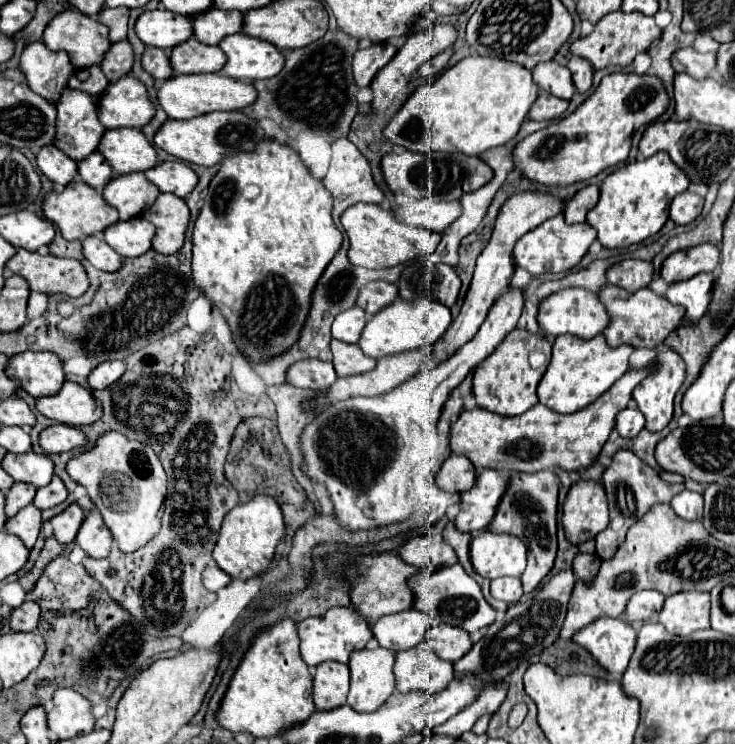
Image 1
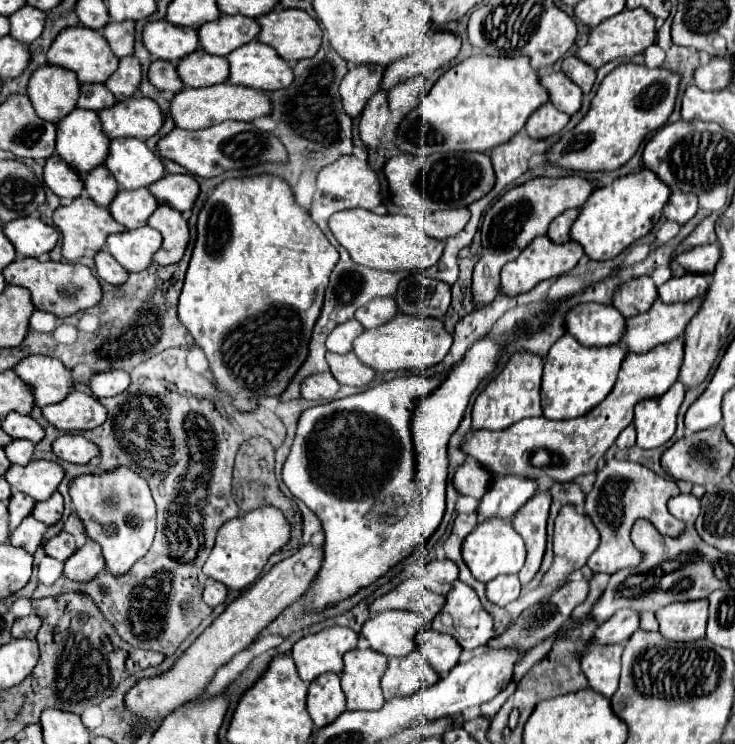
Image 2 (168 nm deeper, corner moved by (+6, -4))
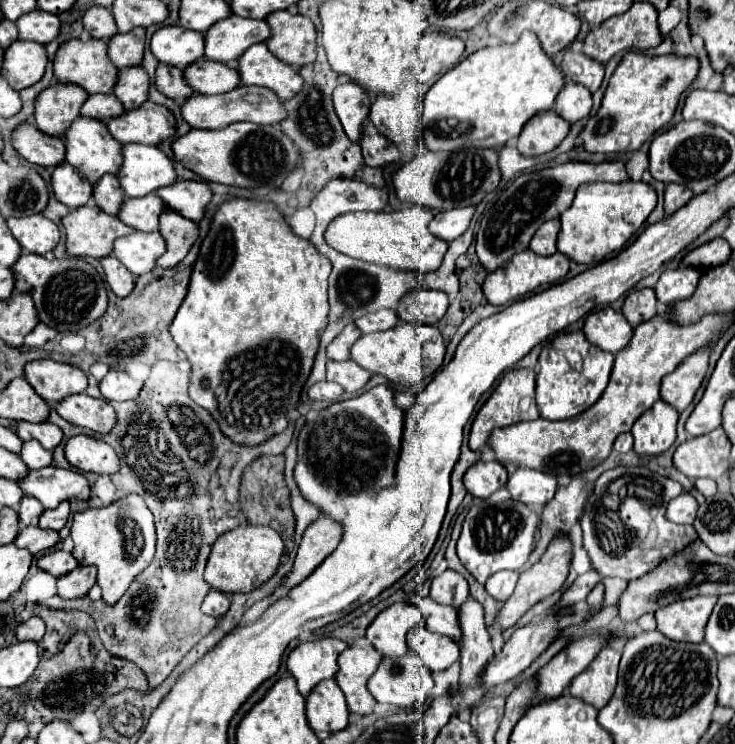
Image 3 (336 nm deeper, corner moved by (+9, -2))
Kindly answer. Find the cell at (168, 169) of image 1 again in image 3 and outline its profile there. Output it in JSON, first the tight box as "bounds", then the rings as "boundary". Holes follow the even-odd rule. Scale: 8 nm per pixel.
{"bounds":[156,180,212,222],"boundary":[[[176,180],[172,186],[156,190],[156,194],[164,200],[164,204],[170,210],[194,222],[198,222],[204,216],[204,208],[212,198],[208,184],[196,180]]]}

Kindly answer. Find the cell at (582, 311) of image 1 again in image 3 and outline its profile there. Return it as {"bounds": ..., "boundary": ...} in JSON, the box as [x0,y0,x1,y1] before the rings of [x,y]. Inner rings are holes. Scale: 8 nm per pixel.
{"bounds":[582,306,632,354],"boundary":[[[610,306],[590,312],[584,320],[582,330],[588,342],[596,344],[600,350],[606,350],[610,354],[620,352],[632,336],[632,326],[628,324],[628,320]]]}

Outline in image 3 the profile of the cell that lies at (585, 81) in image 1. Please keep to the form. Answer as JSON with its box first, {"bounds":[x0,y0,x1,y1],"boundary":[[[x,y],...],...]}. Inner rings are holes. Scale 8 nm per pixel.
{"bounds":[562,50,604,92],"boundary":[[[572,50],[564,52],[564,60],[562,60],[562,72],[566,76],[566,80],[574,80],[584,84],[590,92],[596,92],[602,84],[604,78],[604,66],[590,60],[584,54],[576,54]]]}

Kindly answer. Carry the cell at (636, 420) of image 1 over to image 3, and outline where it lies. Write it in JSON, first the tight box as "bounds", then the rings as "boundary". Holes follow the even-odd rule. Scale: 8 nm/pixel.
{"bounds":[614,432,632,452],"boundary":[[[624,432],[624,434],[620,434],[618,438],[616,438],[616,442],[614,442],[614,450],[616,452],[630,452],[632,450],[632,434],[630,432]]]}

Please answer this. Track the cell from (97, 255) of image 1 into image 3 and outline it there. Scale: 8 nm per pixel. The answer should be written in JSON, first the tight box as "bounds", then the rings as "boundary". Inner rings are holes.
{"bounds":[100,256,132,296],"boundary":[[[104,256],[100,264],[104,268],[106,282],[112,288],[112,292],[116,296],[128,296],[132,290],[132,274],[128,272],[128,268],[122,266],[114,256]]]}

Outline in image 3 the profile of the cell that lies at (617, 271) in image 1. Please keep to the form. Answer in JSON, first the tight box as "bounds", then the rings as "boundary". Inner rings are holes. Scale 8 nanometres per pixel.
{"bounds":[622,288,658,328],"boundary":[[[642,288],[642,290],[632,290],[628,292],[624,304],[622,304],[622,314],[630,322],[632,328],[638,324],[654,318],[658,314],[656,310],[656,294],[652,288]]]}

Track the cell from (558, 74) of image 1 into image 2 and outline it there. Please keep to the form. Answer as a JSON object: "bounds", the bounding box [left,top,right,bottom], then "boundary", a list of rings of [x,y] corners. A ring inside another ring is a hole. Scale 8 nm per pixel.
{"bounds":[541,72,583,116],"boundary":[[[549,72],[541,76],[541,84],[549,90],[551,104],[561,112],[567,112],[569,116],[573,116],[575,112],[581,110],[583,90],[563,72]]]}

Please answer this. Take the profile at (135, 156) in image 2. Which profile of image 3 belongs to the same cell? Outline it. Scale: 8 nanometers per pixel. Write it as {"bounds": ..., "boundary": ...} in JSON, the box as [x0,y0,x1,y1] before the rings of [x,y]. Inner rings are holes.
{"bounds":[116,144,176,198],"boundary":[[[124,144],[122,154],[124,162],[116,176],[124,194],[130,198],[144,196],[176,180],[172,160],[156,146]]]}

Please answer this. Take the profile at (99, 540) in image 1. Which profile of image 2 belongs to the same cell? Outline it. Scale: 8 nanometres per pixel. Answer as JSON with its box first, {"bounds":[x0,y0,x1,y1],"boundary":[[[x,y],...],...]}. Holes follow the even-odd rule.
{"bounds":[63,538,105,582],"boundary":[[[87,538],[85,546],[79,548],[79,550],[65,562],[63,574],[65,574],[69,580],[75,580],[75,582],[87,582],[87,580],[93,580],[103,568],[105,568],[105,560],[103,560],[103,556],[101,556],[99,544],[95,544],[95,542],[91,542],[91,540]]]}

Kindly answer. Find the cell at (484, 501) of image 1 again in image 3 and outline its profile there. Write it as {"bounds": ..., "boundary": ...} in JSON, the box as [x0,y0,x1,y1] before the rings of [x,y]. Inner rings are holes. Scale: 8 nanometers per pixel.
{"bounds":[506,468,556,504],"boundary":[[[518,468],[508,476],[506,490],[514,502],[522,504],[546,504],[554,498],[556,492],[556,478],[552,474],[532,470],[532,468]]]}

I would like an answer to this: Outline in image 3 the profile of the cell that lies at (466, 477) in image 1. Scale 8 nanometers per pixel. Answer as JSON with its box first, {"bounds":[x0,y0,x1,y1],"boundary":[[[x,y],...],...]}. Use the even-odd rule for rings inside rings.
{"bounds":[464,460,508,498],"boundary":[[[478,460],[464,474],[464,486],[476,498],[490,496],[492,492],[502,488],[506,480],[508,480],[508,472],[500,462]]]}

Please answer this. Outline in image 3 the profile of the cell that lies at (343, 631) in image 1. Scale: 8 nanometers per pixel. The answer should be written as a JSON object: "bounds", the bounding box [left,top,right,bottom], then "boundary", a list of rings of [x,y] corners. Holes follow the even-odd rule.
{"bounds":[288,638,348,696],"boundary":[[[322,638],[316,642],[304,642],[288,654],[288,672],[296,678],[302,696],[326,678],[334,678],[338,672],[338,654],[348,644],[338,638]]]}

